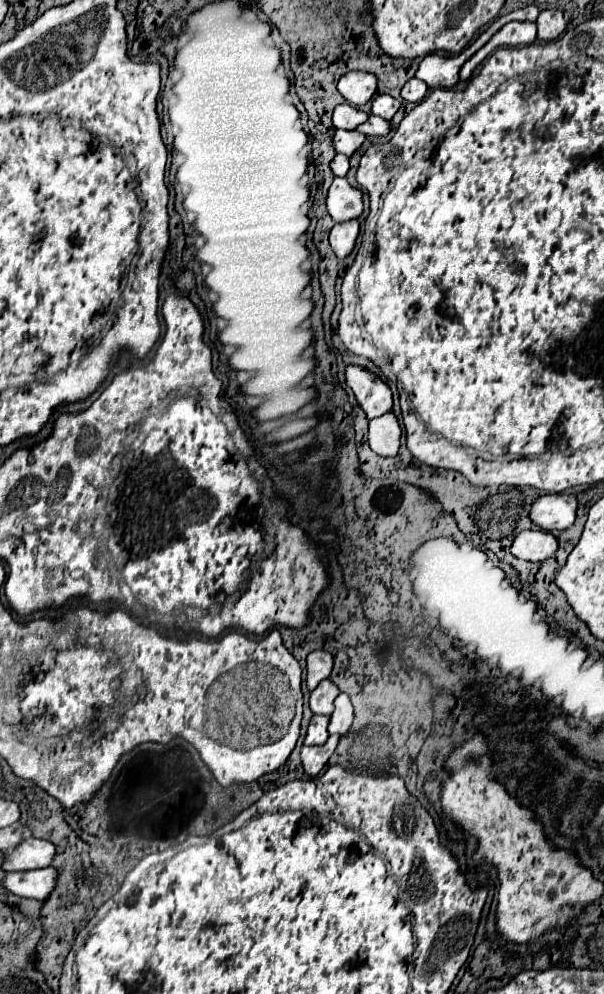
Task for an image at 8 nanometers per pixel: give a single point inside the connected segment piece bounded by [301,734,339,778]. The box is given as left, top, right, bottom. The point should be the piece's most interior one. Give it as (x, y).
(313, 759)

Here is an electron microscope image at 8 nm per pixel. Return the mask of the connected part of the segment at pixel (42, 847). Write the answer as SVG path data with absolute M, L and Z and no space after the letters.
M25 838L13 852L5 856L3 870L13 872L13 870L35 870L35 868L45 868L53 862L57 848L49 840L39 840L39 838Z

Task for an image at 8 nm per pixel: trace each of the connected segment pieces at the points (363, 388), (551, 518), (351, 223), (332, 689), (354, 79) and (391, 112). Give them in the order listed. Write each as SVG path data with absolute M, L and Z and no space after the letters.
M347 366L345 368L345 380L347 386L353 390L357 402L367 412L367 418L377 418L385 414L385 410L391 410L391 388L373 372L369 372L363 366Z
M547 494L533 502L531 520L547 532L565 530L573 526L577 512L577 498L573 494Z
M357 218L347 220L347 222L339 222L331 228L329 242L331 242L331 248L337 254L337 258L343 260L353 250L357 234L359 234L359 220Z
M321 680L319 686L311 692L311 700L309 706L313 710L313 714L331 714L333 712L333 702L339 696L339 688L329 680Z
M349 72L339 80L337 90L345 96L349 104L363 106L377 92L377 76L369 72Z
M377 94L373 98L373 110L371 110L371 114L381 116L385 120L391 120L395 116L395 112L399 110L399 106L401 106L401 102L397 98L393 98L389 94Z

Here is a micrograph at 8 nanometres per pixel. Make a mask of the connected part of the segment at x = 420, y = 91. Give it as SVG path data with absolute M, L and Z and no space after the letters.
M411 78L411 80L401 88L401 98L407 100L407 102L413 102L413 104L421 102L421 100L425 98L425 94L427 94L427 84L421 82L419 78Z

